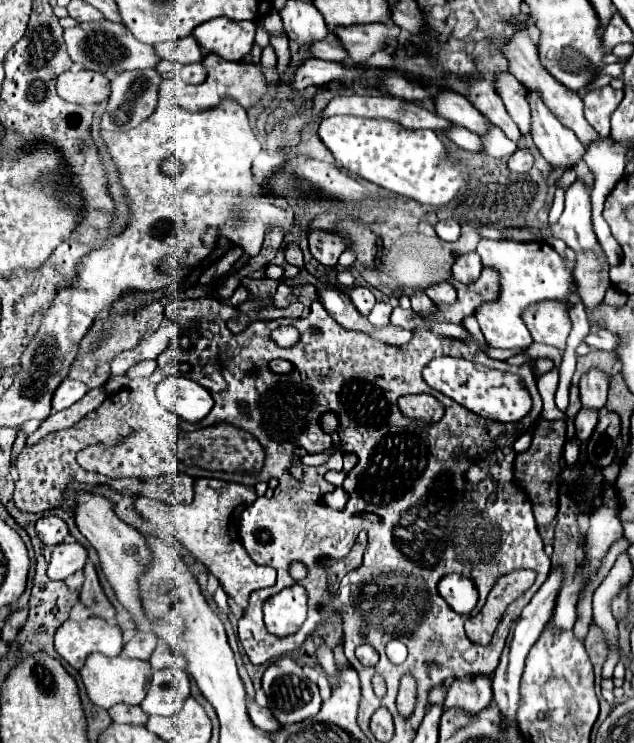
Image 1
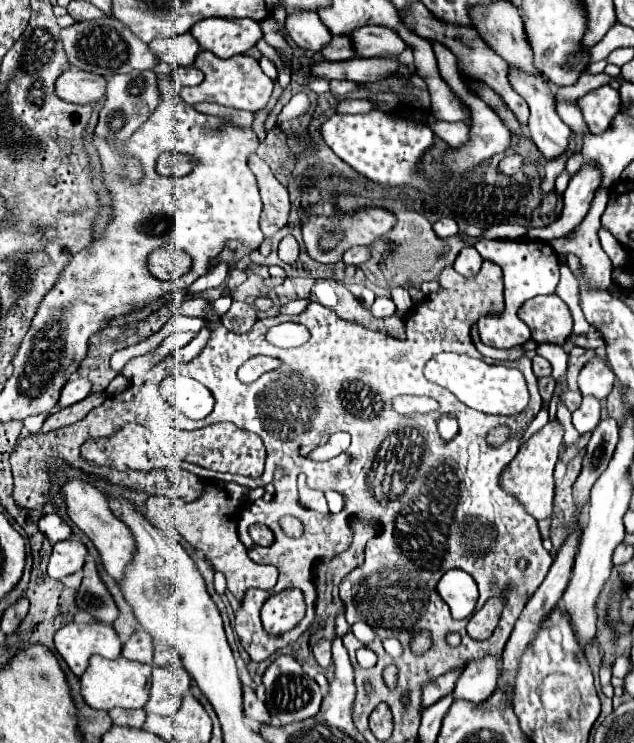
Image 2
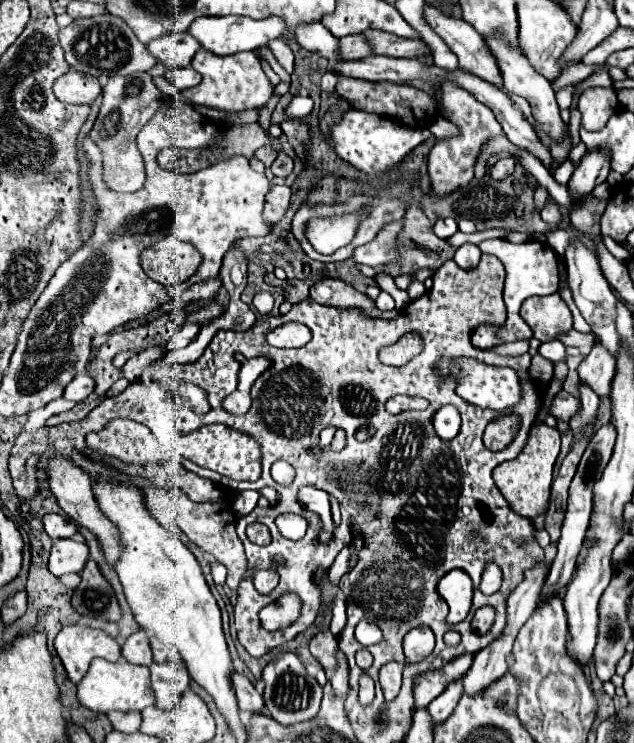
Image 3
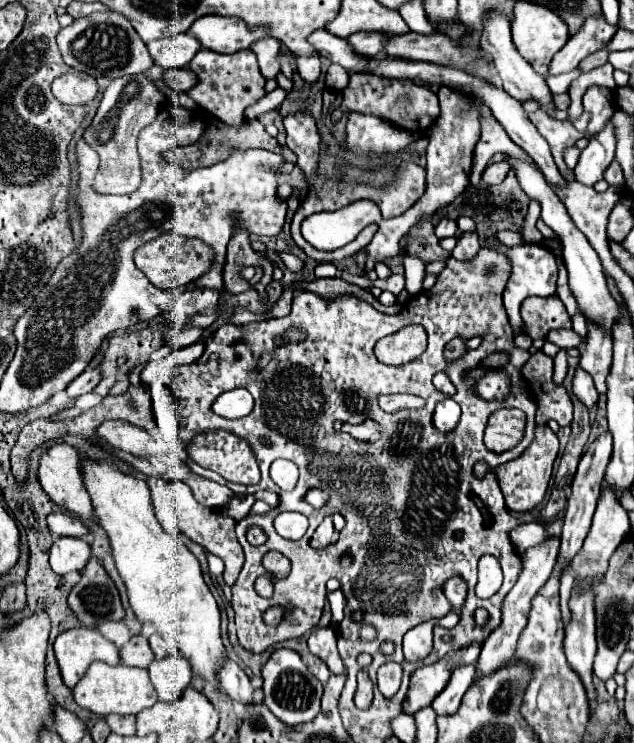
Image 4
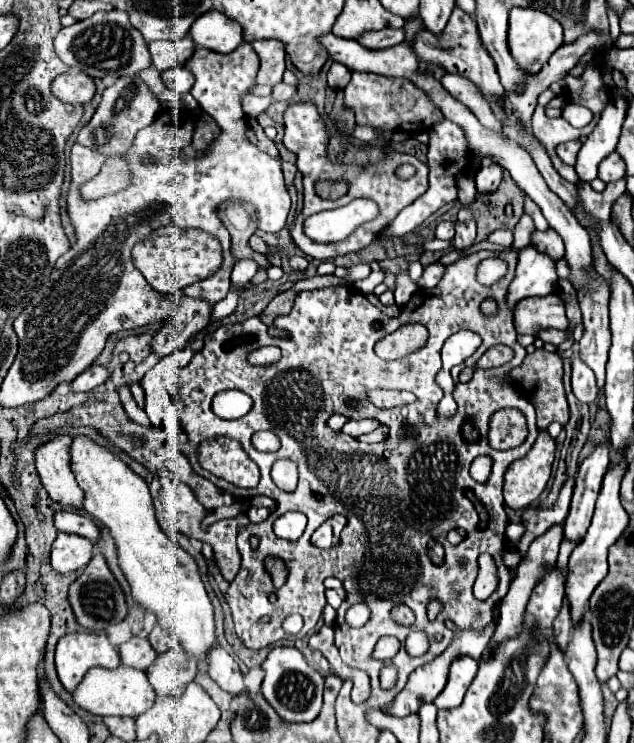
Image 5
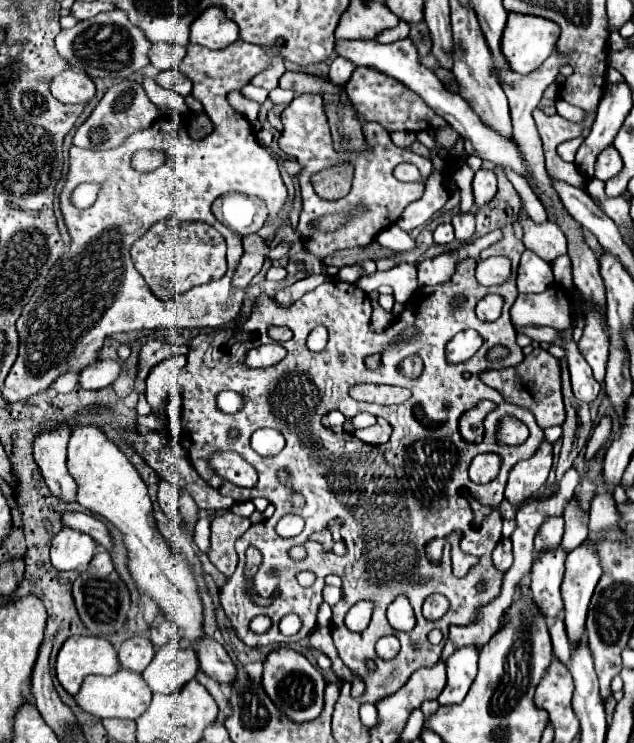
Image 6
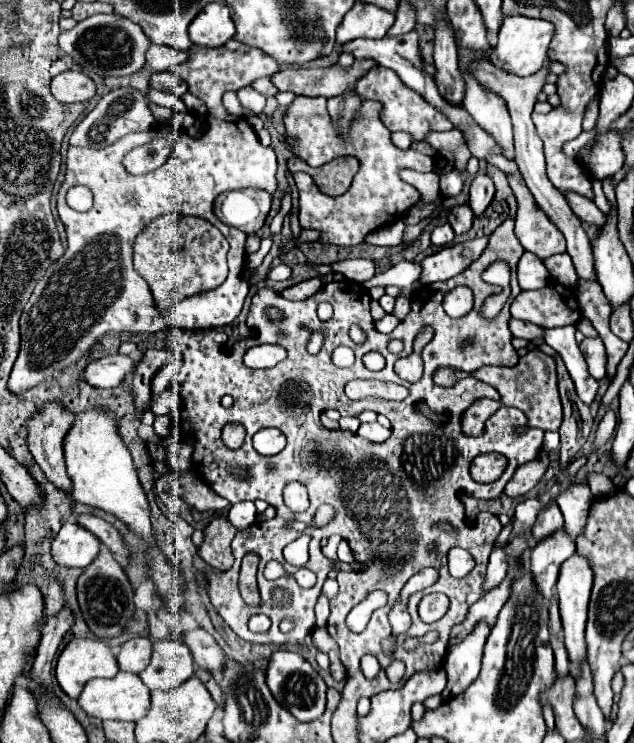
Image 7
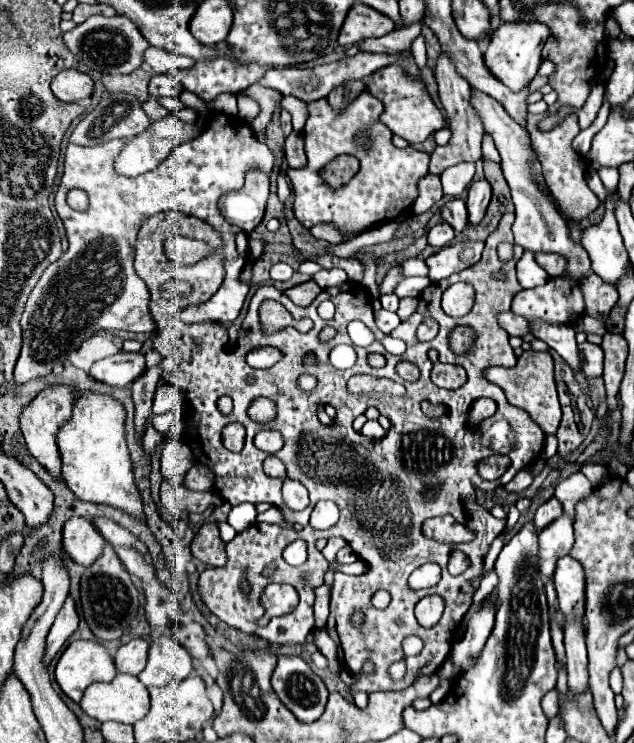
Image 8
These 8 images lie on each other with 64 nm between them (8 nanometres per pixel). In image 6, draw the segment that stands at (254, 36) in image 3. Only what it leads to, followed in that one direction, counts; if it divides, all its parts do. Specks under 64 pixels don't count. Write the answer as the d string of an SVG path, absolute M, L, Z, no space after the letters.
M208 8L190 26L190 44L200 44L210 50L224 50L238 40L238 24L232 22L222 8Z

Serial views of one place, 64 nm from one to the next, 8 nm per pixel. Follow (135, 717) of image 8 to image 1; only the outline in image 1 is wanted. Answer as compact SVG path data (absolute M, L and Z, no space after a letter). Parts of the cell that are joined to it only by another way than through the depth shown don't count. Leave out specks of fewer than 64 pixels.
M94 652L92 656L88 656L84 668L80 668L80 678L86 686L86 694L88 698L98 704L100 708L112 708L118 702L124 704L140 704L148 692L148 684L152 678L152 668L148 662L144 660L132 660L132 658L122 658L122 656L102 656L98 652Z

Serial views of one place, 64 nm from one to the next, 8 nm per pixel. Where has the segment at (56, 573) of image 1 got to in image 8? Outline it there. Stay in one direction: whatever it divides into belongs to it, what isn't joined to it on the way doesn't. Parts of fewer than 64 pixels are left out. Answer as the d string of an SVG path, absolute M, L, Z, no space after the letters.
M70 518L62 528L62 550L80 566L92 564L100 556L104 544L104 538L88 518Z

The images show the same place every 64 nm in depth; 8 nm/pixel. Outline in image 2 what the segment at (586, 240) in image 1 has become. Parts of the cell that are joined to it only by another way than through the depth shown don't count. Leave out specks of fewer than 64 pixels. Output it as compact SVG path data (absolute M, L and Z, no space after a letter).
M588 164L584 170L580 170L576 176L570 178L568 190L564 192L564 210L558 216L558 220L542 228L522 226L524 236L532 240L538 238L550 242L554 238L568 238L570 234L574 234L574 230L582 224L582 220L590 210L590 202L594 198L594 192L598 190L598 184L600 172L592 164Z

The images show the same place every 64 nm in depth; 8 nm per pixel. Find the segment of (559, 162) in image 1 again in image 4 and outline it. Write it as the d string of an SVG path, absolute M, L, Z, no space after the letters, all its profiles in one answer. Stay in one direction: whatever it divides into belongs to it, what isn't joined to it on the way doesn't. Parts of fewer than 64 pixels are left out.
M492 12L492 16L488 16L488 22L484 24L484 30L482 30L482 36L480 36L480 48L488 56L492 56L492 62L494 62L496 72L500 76L502 88L508 94L520 94L522 100L536 100L536 102L540 102L540 108L546 114L556 110L554 100L552 100L552 92L550 92L544 76L534 72L534 68L516 52L516 46L512 44L512 36L510 36L510 22L504 16L498 16L496 12Z

